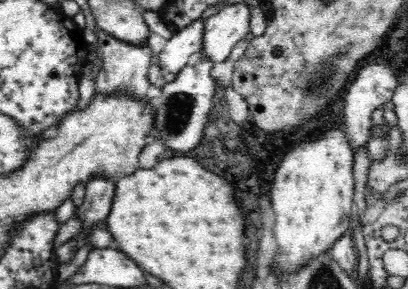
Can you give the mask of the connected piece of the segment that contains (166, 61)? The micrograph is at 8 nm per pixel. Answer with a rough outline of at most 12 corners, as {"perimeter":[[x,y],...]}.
{"perimeter":[[199,19],[174,32],[154,56],[161,71],[177,76],[201,48]]}

